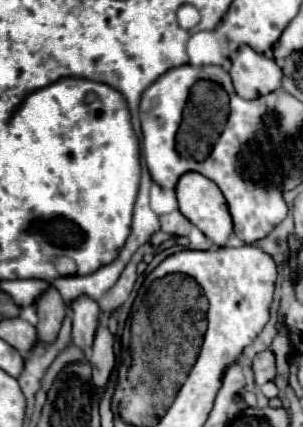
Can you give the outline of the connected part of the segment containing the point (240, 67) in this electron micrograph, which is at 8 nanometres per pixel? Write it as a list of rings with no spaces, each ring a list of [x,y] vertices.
[[[242,45],[236,57],[232,59],[230,77],[240,97],[256,99],[260,95],[266,95],[278,89],[282,73],[272,59],[256,53],[248,45]]]

